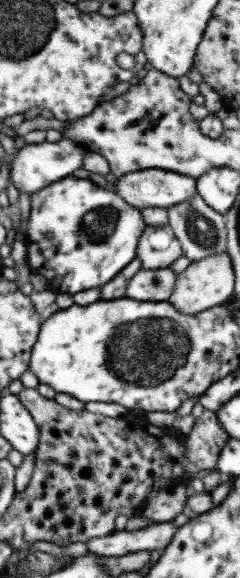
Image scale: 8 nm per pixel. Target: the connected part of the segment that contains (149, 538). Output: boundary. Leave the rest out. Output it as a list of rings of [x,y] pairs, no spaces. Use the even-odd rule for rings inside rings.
[[[173,522],[150,523],[133,531],[113,531],[103,537],[85,541],[87,551],[103,557],[119,557],[128,553],[164,549],[169,545],[177,526]]]

